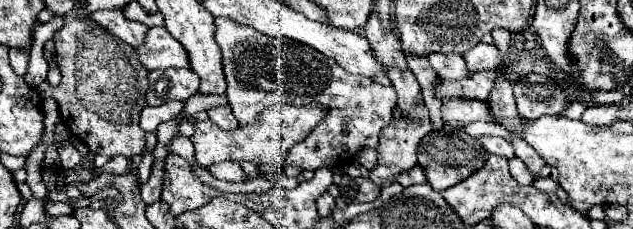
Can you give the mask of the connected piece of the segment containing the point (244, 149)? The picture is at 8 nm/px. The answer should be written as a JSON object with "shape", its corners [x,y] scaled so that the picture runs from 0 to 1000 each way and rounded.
{"shape":[[[504,450],[491,459],[431,459],[419,476],[403,537],[397,546],[378,546],[374,563],[365,563],[359,581],[355,563],[340,555],[336,528],[308,528],[308,581],[302,590],[302,616],[308,633],[308,686],[318,729],[333,729],[336,712],[349,703],[393,703],[400,721],[425,721],[425,729],[450,729],[450,694],[457,677],[457,651],[479,616],[491,563],[513,511],[513,467]]]}

